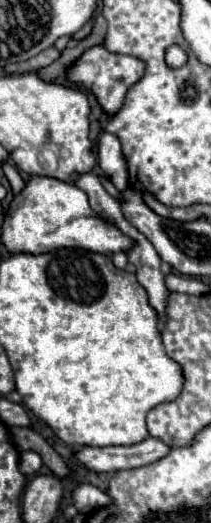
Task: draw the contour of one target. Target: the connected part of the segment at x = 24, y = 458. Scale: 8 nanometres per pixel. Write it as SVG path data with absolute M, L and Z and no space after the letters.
M21 451L19 455L19 469L23 475L35 475L41 467L41 457L35 451Z

